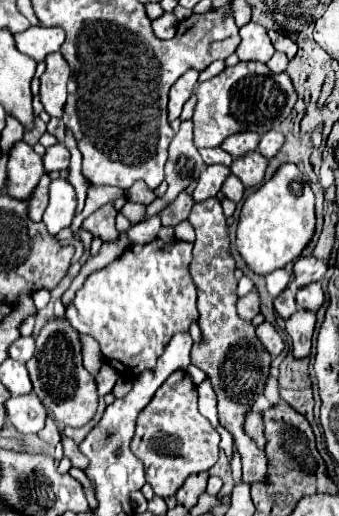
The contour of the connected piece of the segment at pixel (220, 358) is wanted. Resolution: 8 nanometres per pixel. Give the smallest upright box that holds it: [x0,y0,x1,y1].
[188,197,270,481]

